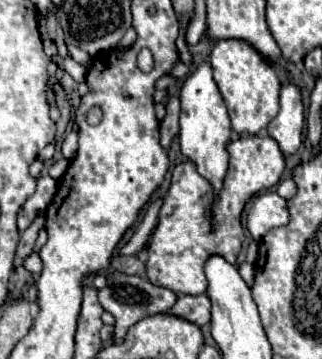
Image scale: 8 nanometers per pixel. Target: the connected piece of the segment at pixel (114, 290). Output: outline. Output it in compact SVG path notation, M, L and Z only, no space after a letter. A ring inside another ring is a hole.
M109 273L107 279L109 279L109 285L99 291L99 303L105 311L109 311L115 317L115 337L113 337L115 343L123 341L123 335L127 333L127 329L131 325L135 325L139 319L155 315L155 313L167 313L177 301L177 295L173 291L169 291L165 287L157 287L157 285L149 283L147 279L141 279L135 275Z

